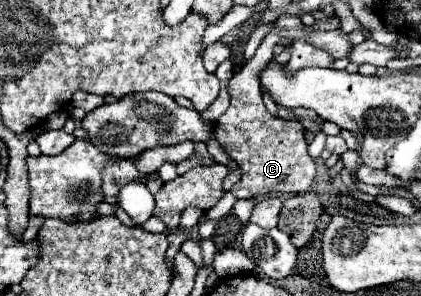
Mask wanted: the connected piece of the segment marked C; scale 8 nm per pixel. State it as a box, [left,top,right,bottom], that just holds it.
[213,34,315,198]

